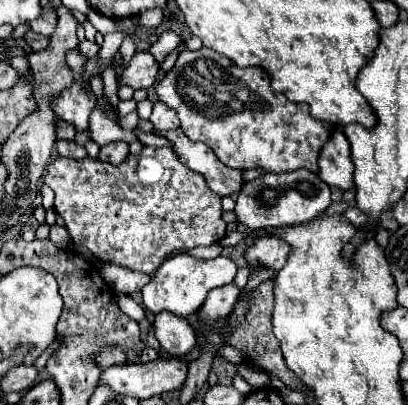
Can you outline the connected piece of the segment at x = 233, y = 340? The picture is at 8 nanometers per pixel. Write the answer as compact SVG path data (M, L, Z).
M268 279L266 283L262 283L258 289L254 289L252 299L250 299L250 309L246 315L246 321L242 325L238 325L230 337L226 339L228 345L240 349L246 353L246 363L250 365L258 365L264 367L266 371L274 373L278 379L282 379L286 385L300 389L298 383L294 383L294 375L290 375L290 371L286 371L286 363L282 363L282 351L280 351L280 343L272 333L272 309L274 309L274 281Z

